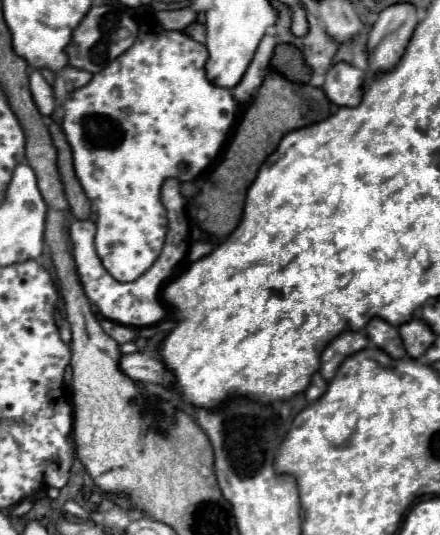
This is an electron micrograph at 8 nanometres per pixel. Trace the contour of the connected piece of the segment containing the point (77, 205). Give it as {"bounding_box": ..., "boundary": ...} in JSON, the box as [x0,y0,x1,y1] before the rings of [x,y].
{"bounding_box":[49,124,91,220],"boundary":[[[49,124],[49,132],[53,138],[53,144],[57,148],[57,158],[59,158],[59,172],[61,172],[61,180],[65,184],[65,196],[69,200],[71,212],[75,218],[85,220],[91,214],[91,202],[85,196],[75,172],[73,172],[73,158],[71,158],[71,148],[67,144],[67,138],[61,130],[59,124]]]}

